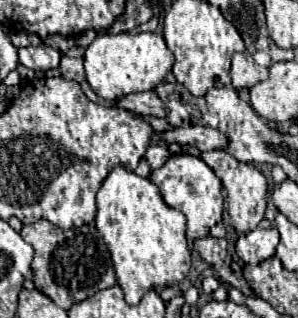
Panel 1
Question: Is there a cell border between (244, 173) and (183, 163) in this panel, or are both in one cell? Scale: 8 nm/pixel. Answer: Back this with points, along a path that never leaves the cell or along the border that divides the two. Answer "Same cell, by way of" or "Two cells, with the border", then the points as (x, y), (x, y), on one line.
Two cells, with the border (201, 157), (213, 169), (213, 172), (217, 175), (217, 178), (221, 179), (223, 192), (225, 192), (225, 195)

